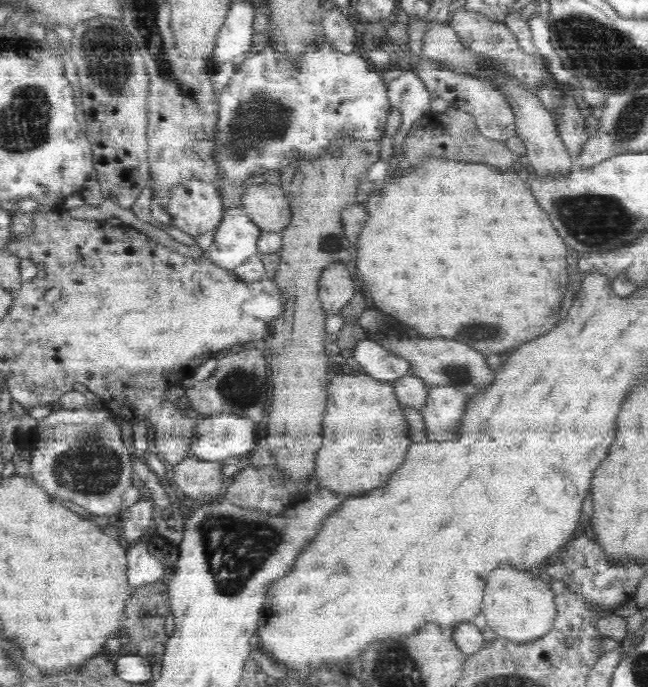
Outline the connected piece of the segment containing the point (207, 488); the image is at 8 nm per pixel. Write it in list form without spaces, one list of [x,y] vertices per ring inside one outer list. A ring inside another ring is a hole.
[[[188,456],[169,467],[169,480],[184,494],[187,507],[221,498],[227,482],[218,461],[206,462]]]

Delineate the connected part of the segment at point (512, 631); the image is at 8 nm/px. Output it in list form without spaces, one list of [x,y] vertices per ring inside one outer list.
[[[505,563],[498,566],[484,582],[482,614],[487,626],[500,637],[514,642],[530,642],[552,630],[557,615],[555,597],[550,585],[542,580],[537,570],[518,570],[510,563]]]

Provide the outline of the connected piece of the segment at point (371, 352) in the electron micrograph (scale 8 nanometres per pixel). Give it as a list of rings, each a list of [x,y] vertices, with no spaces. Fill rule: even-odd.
[[[361,340],[349,353],[362,366],[362,370],[376,380],[393,381],[408,374],[406,360],[386,350],[375,340]]]

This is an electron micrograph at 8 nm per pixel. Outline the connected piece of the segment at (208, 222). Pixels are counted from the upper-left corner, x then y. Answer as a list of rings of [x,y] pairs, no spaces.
[[[193,180],[177,186],[167,213],[177,228],[196,237],[221,223],[225,215],[223,196],[219,184]]]

